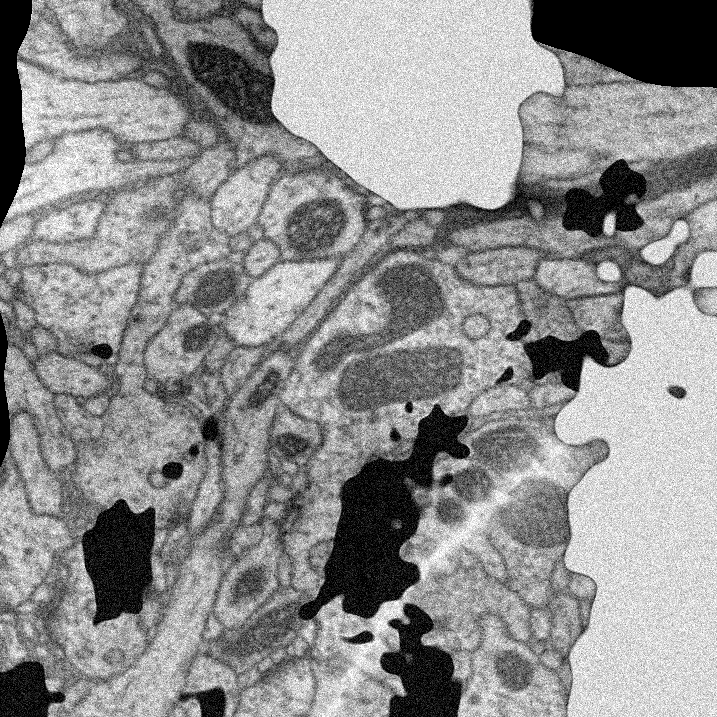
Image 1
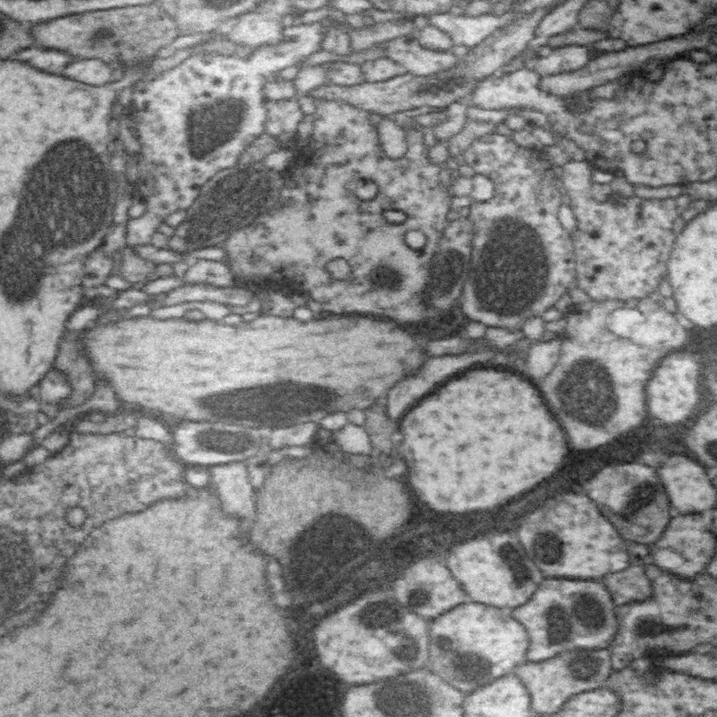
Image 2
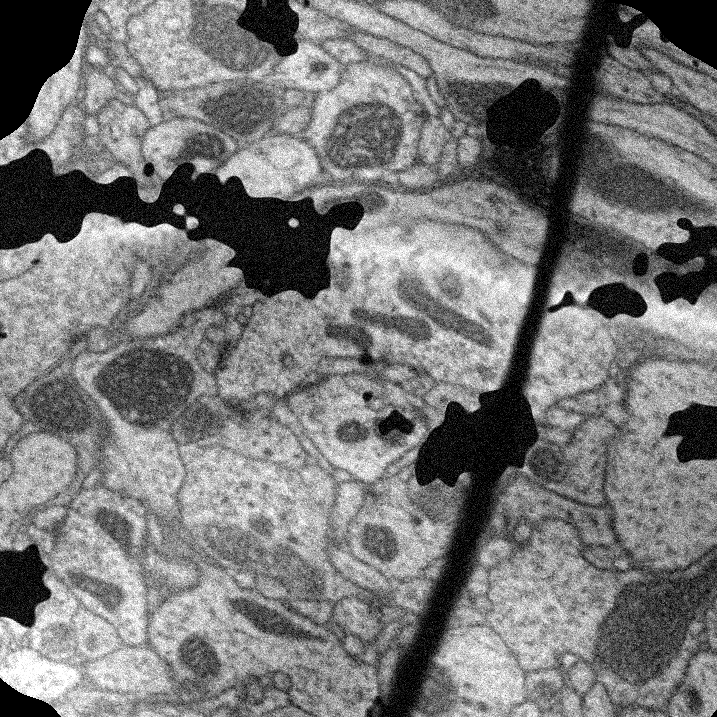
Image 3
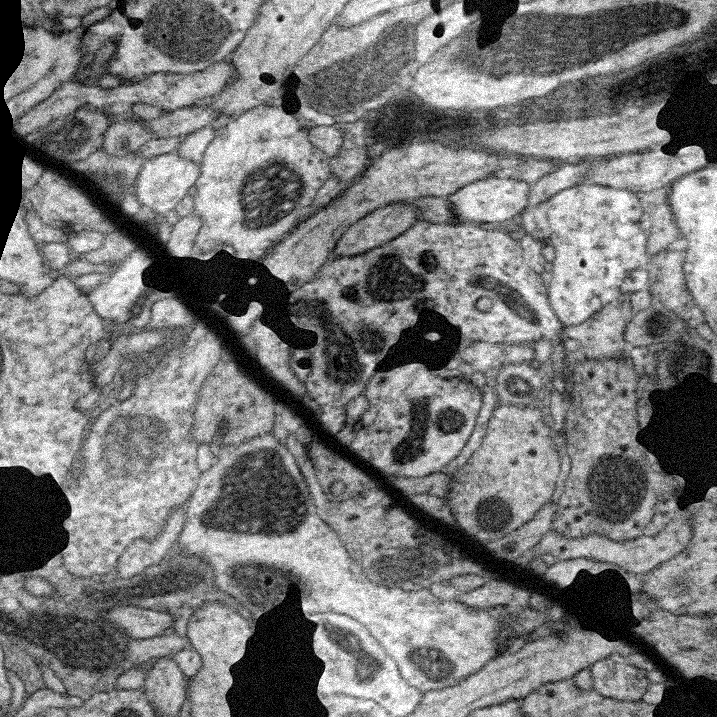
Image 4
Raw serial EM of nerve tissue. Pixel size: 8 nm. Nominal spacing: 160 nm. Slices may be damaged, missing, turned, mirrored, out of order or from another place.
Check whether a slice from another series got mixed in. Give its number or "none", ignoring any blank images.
2

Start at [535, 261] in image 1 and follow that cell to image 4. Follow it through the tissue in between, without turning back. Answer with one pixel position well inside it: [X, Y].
[392, 220]

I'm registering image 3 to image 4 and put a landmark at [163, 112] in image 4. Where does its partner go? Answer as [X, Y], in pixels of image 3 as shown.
[316, 16]

